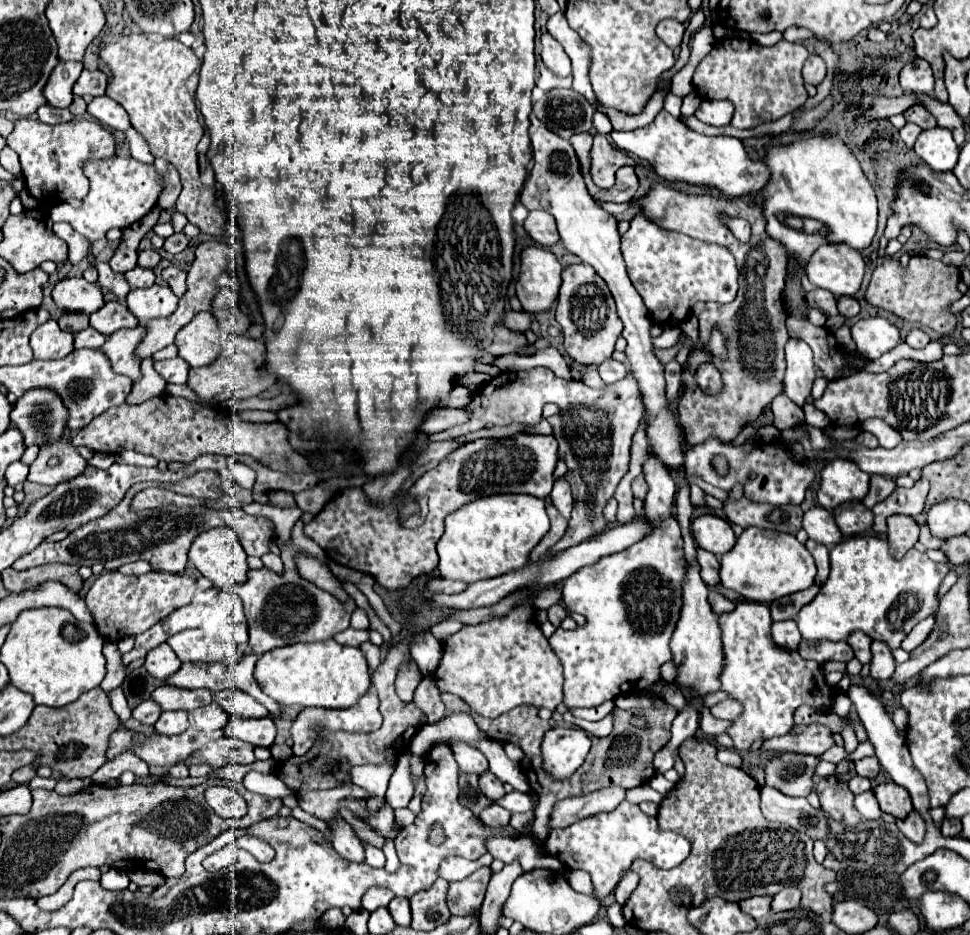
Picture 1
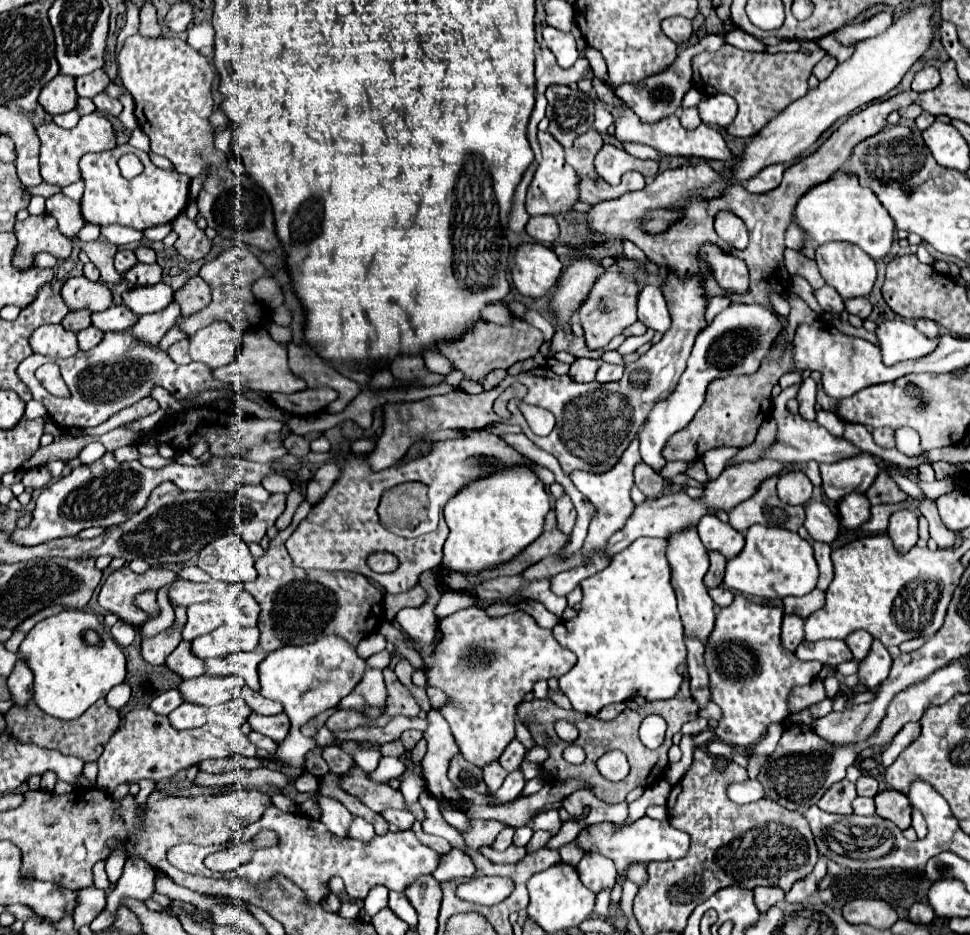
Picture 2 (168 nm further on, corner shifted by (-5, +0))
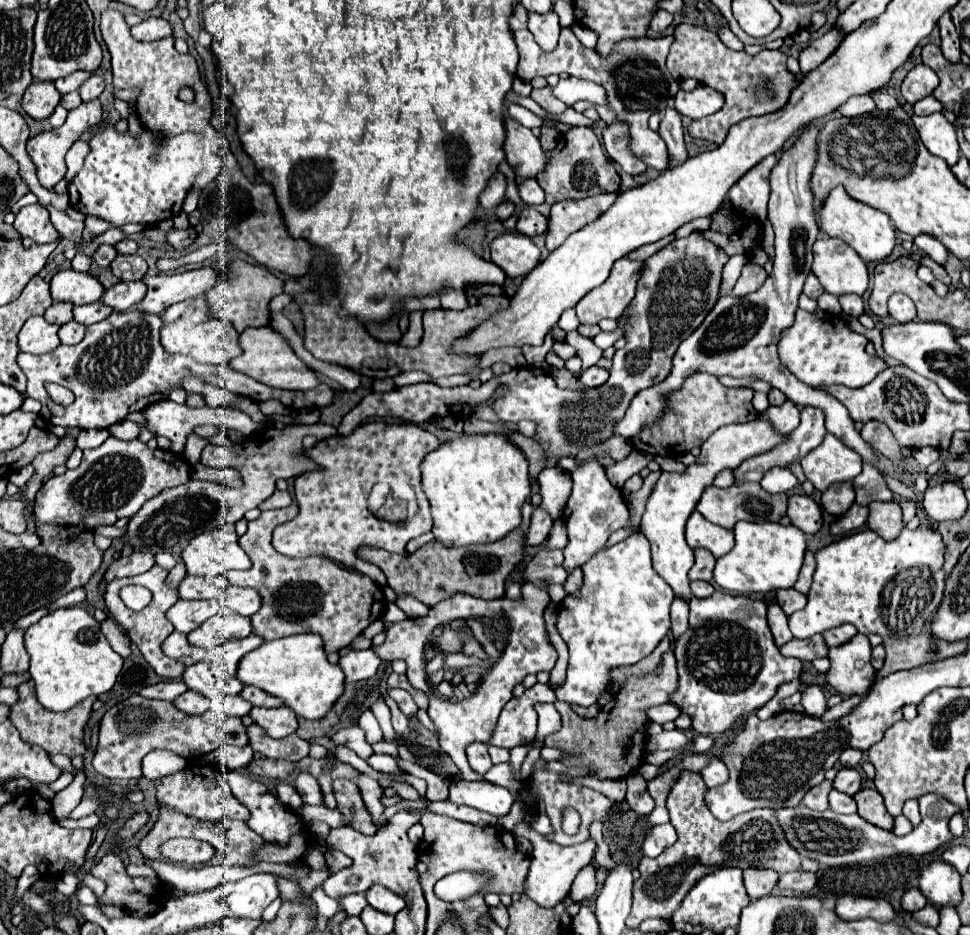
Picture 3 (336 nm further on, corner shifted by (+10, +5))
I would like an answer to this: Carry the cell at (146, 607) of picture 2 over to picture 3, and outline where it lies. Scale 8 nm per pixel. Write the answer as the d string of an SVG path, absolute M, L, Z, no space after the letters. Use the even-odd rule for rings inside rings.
M154 565L150 571L146 571L146 573L142 573L142 575L126 577L126 579L114 579L114 581L110 581L108 587L106 587L104 601L106 601L106 607L110 609L110 613L114 615L114 619L128 631L130 641L140 649L140 653L142 653L142 657L148 661L148 665L150 665L160 677L176 679L176 677L182 675L184 665L178 663L178 661L174 661L174 659L168 659L168 657L162 653L162 649L160 649L162 641L174 631L172 623L168 623L166 611L168 611L168 607L172 607L172 605L180 599L178 593L176 593L176 589L166 589L166 587L164 587L166 575L168 575L168 573L166 573L164 569L160 569L158 565ZM124 585L142 585L142 587L150 589L150 591L152 591L152 601L150 601L150 605L148 605L146 609L138 611L138 613L132 611L132 609L128 609L128 607L124 605L124 601L120 599L120 589L122 589Z

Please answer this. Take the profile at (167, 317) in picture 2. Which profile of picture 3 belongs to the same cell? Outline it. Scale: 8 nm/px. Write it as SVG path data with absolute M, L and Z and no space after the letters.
M202 267L194 271L174 273L174 275L156 275L156 277L144 277L142 281L148 287L148 293L144 301L138 305L138 311L144 313L162 313L166 307L186 301L190 297L198 297L204 291L208 291L220 275L212 267Z

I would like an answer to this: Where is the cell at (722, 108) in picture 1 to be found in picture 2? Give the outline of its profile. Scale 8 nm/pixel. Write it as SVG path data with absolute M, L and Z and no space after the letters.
M715 94L701 100L697 106L701 122L713 128L725 128L737 116L737 104L727 94Z

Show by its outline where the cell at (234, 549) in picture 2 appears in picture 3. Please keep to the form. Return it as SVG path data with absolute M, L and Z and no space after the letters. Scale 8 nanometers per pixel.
M228 527L194 537L182 551L182 561L188 575L212 579L230 569L248 569L250 559L238 545L238 535Z

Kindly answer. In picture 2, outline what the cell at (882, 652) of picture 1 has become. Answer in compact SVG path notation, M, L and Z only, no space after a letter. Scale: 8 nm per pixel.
M873 640L867 658L859 662L859 672L857 672L859 682L865 684L867 688L877 688L887 678L889 670L891 670L891 656L887 648L879 640Z

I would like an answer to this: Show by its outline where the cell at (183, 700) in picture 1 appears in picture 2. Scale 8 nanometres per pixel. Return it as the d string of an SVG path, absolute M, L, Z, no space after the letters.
M199 676L183 680L179 690L185 702L195 702L201 706L217 706L239 694L243 680L239 676Z

